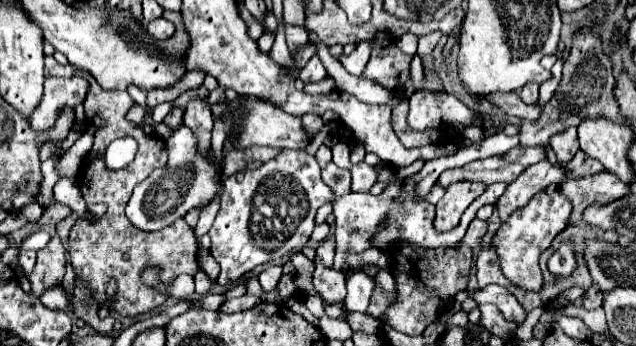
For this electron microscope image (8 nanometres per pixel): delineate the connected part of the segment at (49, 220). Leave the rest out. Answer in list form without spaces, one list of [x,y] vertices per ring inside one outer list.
[[[54,203],[52,207],[48,207],[42,215],[42,219],[38,223],[46,223],[46,225],[58,225],[60,221],[64,221],[68,215],[72,213],[70,207],[62,205],[62,203]]]

